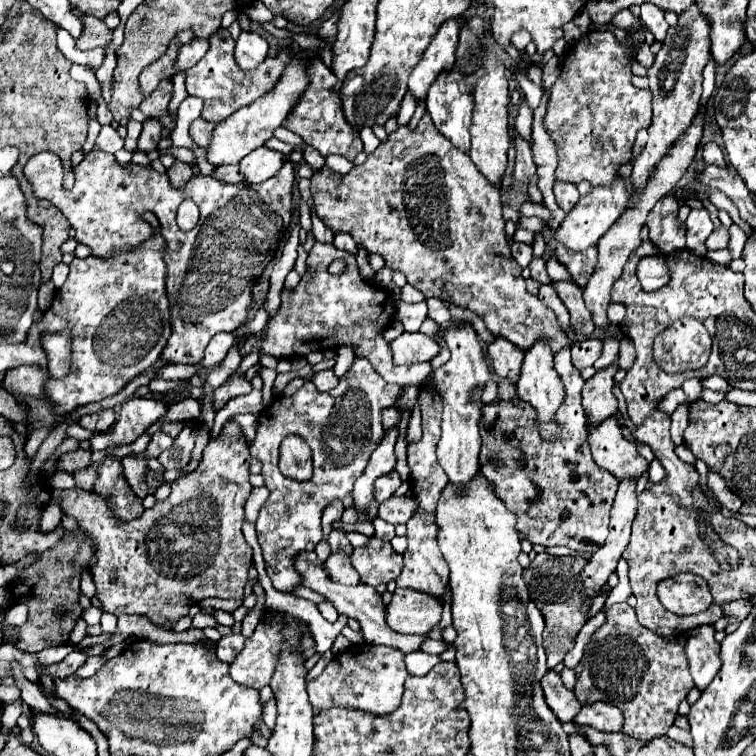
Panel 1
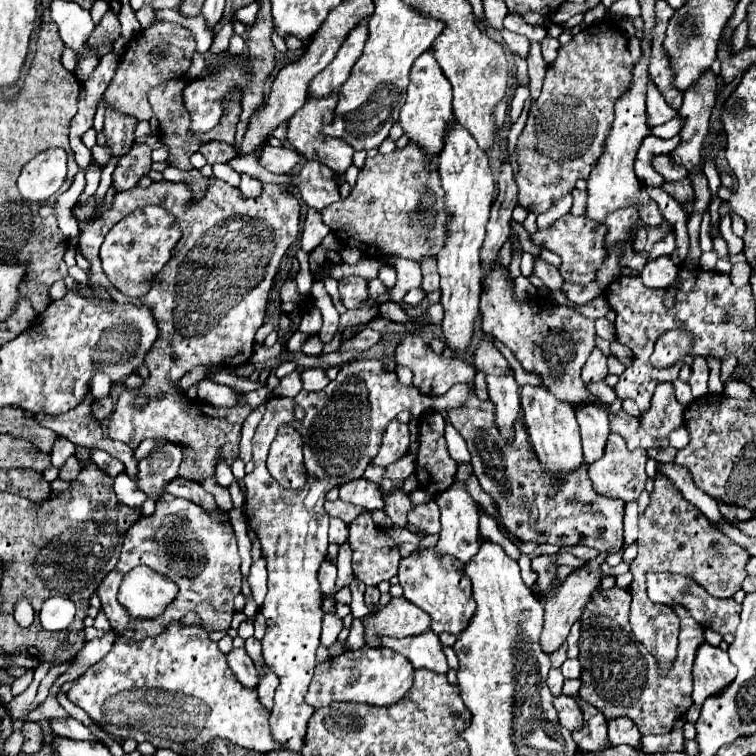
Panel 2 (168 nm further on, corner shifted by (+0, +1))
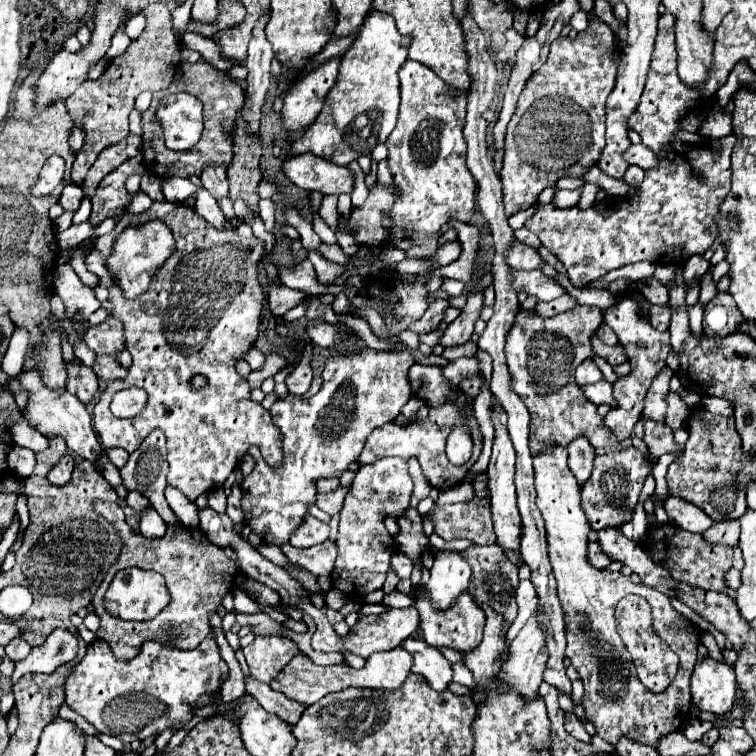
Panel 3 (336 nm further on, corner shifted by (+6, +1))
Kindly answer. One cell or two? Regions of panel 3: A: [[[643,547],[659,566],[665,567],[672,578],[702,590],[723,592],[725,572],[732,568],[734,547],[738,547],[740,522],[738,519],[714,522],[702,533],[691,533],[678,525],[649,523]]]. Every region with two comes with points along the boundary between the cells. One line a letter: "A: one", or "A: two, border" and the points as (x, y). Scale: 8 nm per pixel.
A: two, border (701, 533), (700, 535), (711, 544), (724, 544), (733, 547)

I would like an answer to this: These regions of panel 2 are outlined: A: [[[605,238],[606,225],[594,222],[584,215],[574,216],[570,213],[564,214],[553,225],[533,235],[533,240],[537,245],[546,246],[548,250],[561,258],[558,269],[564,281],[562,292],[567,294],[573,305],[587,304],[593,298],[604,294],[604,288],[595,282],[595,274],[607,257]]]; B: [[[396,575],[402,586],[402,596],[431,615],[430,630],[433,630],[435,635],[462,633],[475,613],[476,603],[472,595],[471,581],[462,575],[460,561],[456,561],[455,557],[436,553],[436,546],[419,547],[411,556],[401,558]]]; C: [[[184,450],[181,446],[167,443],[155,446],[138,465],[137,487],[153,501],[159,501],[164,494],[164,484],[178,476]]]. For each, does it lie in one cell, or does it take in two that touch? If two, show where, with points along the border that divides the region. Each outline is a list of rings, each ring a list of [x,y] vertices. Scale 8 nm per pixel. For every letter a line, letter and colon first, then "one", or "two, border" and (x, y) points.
A: two, border (594, 281), (584, 285), (564, 282)
B: one
C: one

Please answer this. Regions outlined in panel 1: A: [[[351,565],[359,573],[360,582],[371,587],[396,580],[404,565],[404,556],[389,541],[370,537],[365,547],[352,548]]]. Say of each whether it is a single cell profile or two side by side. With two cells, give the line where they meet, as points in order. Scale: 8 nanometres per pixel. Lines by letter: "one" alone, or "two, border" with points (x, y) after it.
A: one

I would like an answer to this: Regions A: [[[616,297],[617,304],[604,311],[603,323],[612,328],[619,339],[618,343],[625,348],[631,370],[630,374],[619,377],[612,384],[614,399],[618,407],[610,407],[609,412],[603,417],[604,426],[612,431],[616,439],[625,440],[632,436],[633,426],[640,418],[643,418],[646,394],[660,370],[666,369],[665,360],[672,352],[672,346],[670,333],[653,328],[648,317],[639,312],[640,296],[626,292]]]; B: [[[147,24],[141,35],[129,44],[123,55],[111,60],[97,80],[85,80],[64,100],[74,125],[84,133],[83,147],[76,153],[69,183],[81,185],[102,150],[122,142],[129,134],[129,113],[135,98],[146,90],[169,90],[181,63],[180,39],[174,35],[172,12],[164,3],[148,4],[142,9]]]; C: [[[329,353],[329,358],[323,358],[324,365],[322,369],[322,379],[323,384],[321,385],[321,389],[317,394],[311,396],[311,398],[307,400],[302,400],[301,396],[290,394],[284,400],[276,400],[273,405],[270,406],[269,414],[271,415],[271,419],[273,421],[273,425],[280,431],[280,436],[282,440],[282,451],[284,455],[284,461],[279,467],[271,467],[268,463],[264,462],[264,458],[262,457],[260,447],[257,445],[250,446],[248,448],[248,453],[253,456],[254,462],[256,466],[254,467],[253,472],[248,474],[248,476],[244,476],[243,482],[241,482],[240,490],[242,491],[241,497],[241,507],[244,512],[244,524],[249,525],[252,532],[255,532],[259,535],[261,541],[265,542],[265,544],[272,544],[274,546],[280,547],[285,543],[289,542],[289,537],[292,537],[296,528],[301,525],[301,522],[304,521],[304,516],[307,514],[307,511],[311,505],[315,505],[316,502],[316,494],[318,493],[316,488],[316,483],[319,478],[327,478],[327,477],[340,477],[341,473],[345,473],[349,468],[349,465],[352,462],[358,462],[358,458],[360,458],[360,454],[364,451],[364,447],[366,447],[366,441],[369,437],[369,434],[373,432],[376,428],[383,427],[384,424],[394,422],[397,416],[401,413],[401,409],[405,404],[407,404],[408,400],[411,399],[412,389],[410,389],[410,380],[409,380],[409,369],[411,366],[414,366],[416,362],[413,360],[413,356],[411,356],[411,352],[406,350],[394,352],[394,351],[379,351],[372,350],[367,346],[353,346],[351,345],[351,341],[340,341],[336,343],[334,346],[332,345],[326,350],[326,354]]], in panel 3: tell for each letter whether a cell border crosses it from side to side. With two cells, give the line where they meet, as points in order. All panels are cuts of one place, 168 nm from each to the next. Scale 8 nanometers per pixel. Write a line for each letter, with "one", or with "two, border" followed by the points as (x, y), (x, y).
A: one
B: one
C: one

